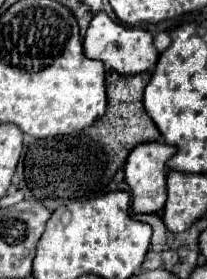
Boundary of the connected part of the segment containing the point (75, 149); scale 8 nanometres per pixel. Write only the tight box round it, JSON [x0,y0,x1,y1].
[24,70,162,200]

